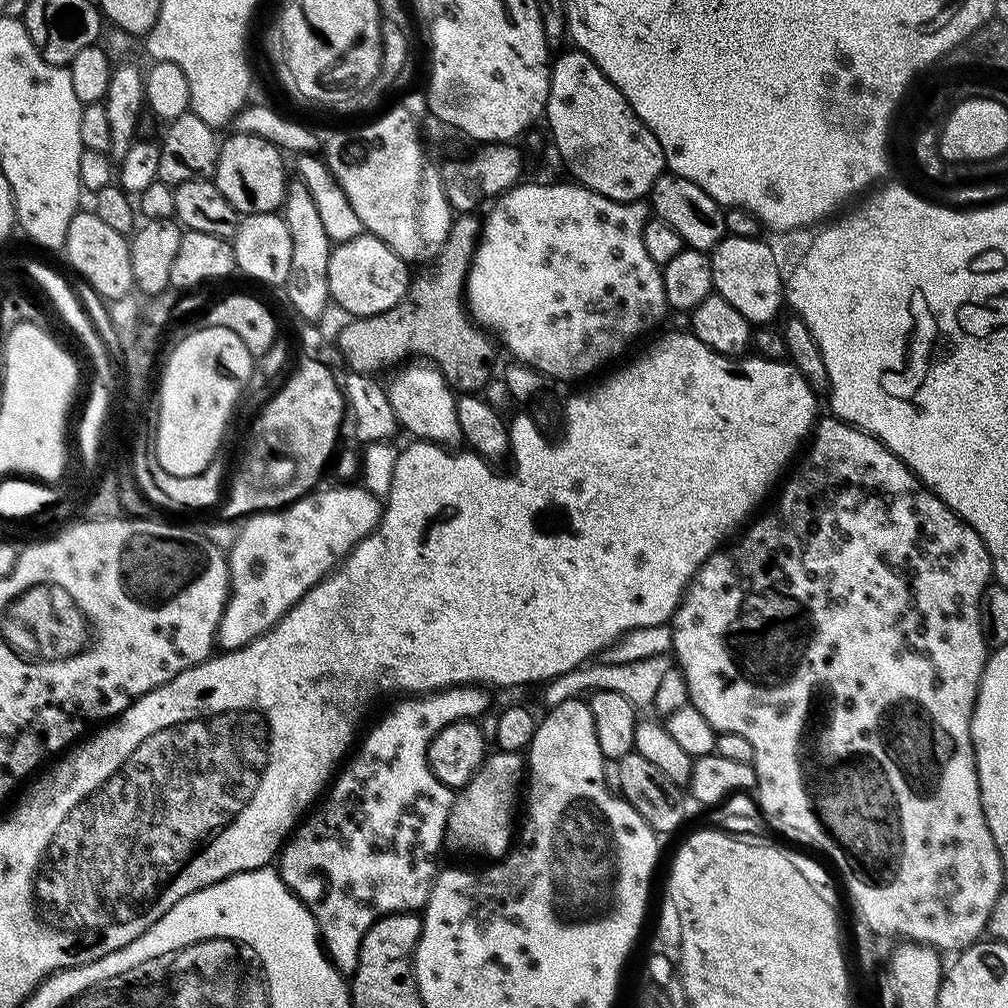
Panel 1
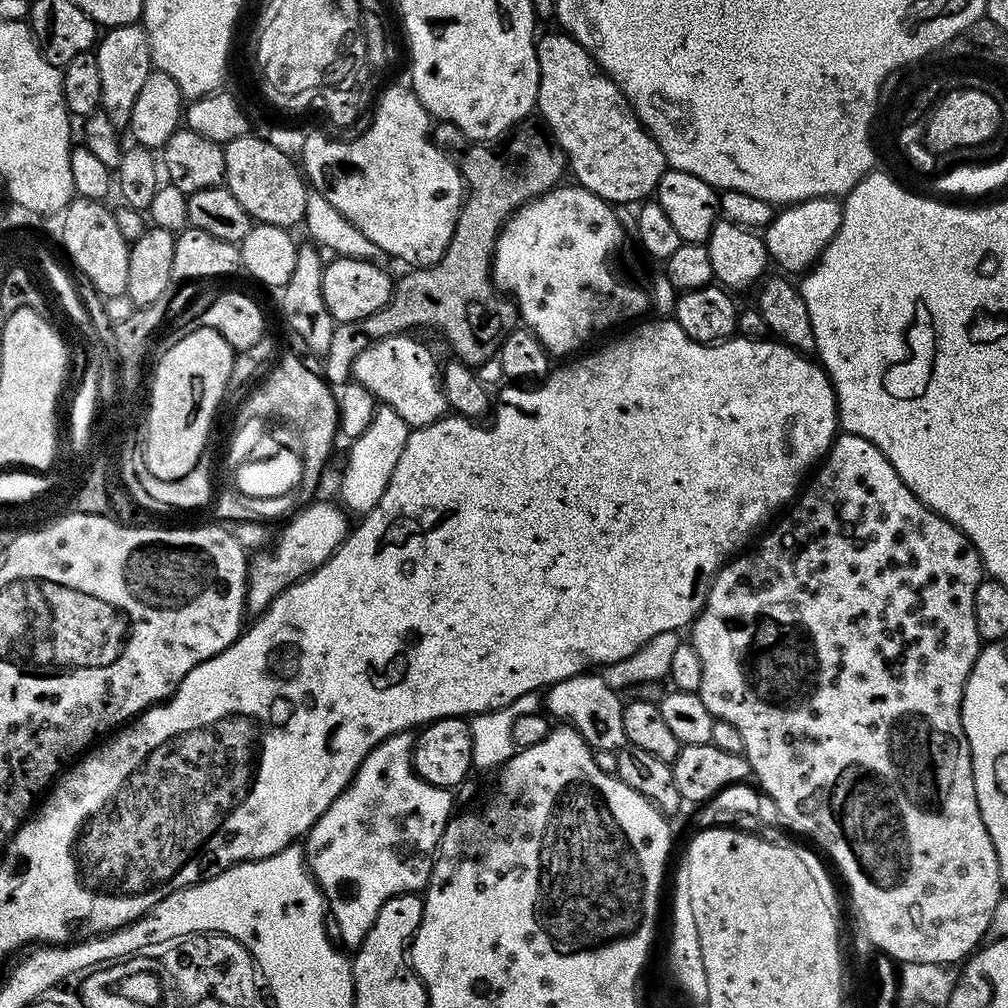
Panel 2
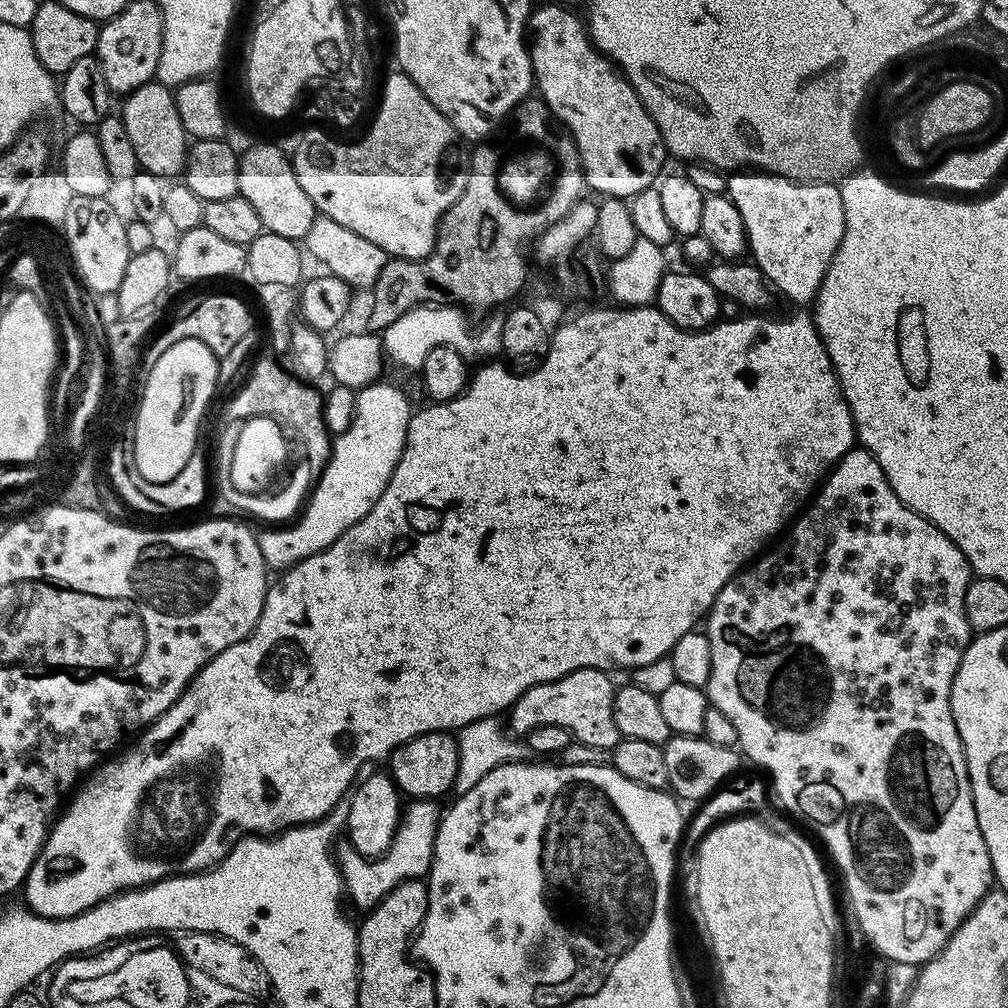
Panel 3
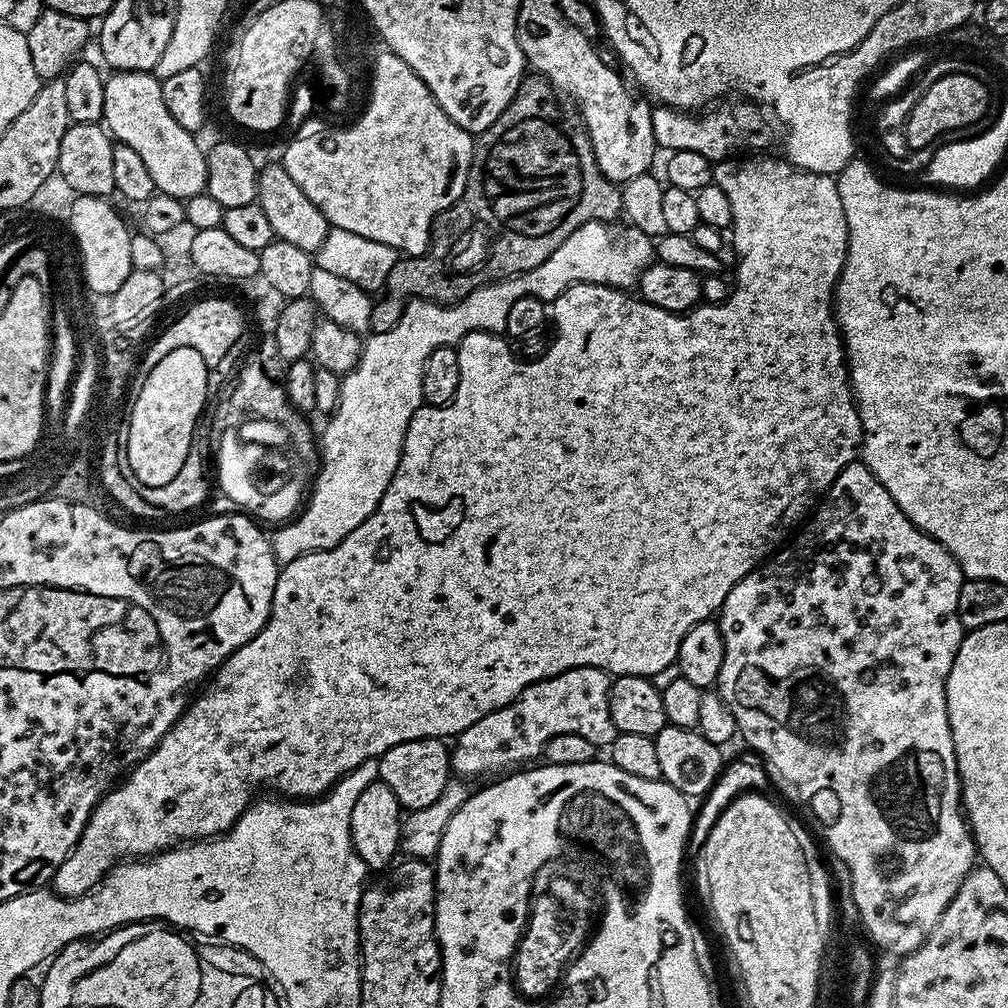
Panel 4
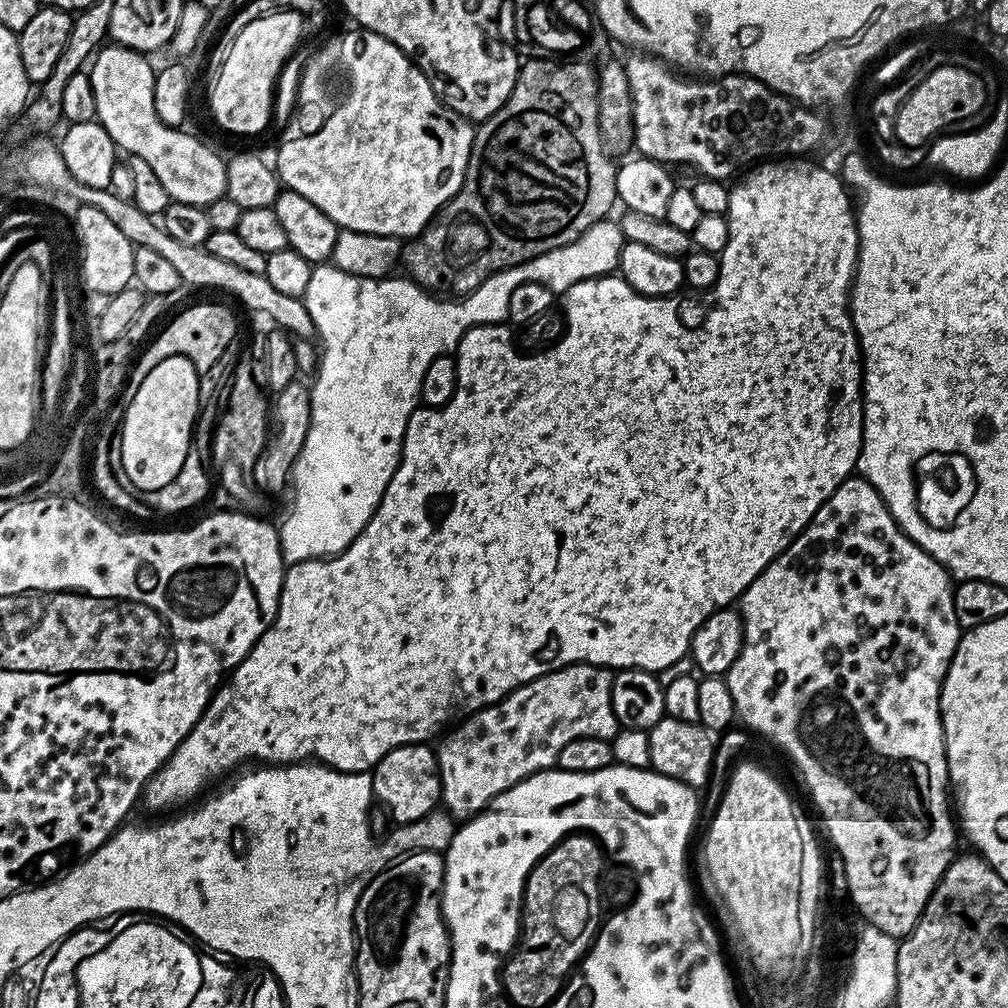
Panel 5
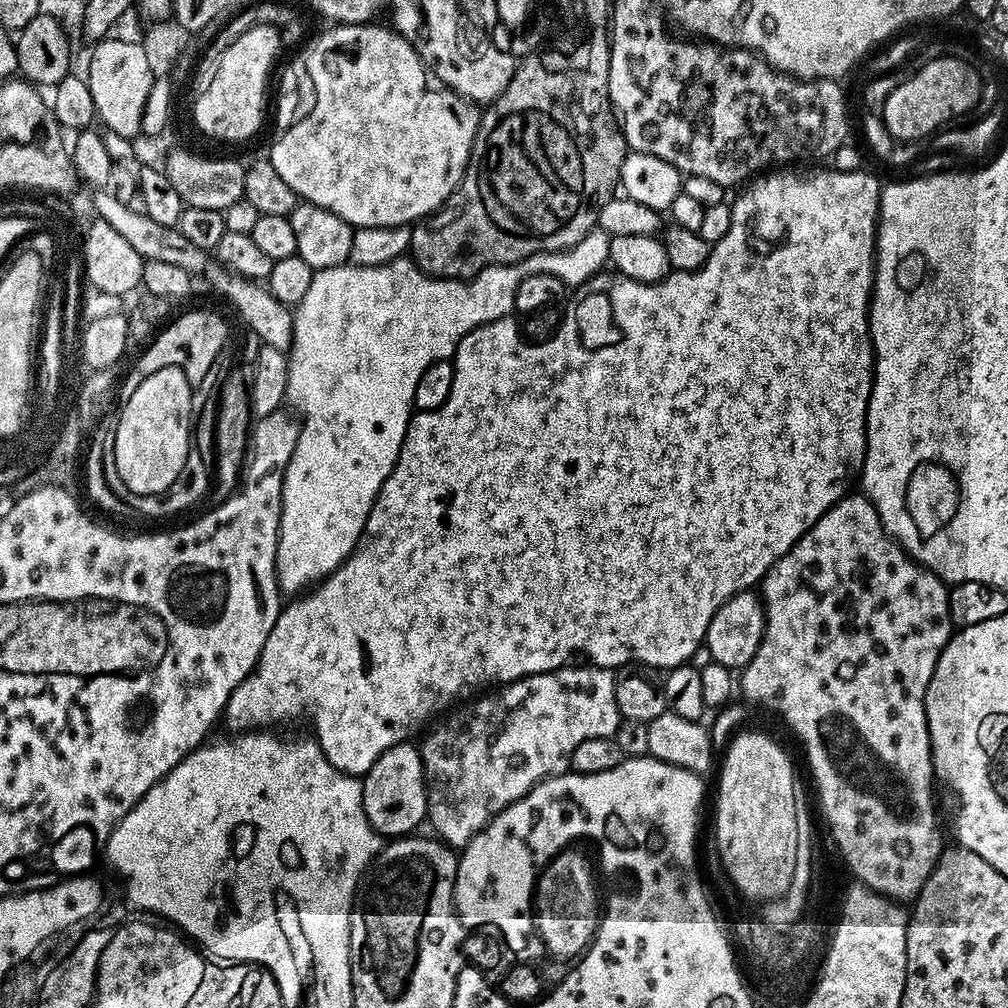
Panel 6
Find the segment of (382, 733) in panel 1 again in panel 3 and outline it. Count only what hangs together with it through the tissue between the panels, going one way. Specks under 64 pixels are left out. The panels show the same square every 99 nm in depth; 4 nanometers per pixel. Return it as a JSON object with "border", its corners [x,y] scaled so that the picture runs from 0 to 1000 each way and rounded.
{"border":[[[410,793],[409,798],[400,803],[393,825],[390,827],[389,834],[386,841],[373,850],[373,852],[365,852],[355,845],[355,843],[348,839],[341,839],[338,843],[337,849],[335,845],[335,860],[337,863],[337,871],[339,874],[340,884],[360,903],[368,903],[372,901],[375,894],[383,888],[387,883],[391,883],[391,879],[395,879],[404,873],[416,873],[424,870],[425,864],[429,862],[429,844],[433,838],[433,824],[437,818],[437,811],[438,809],[438,803],[433,803],[434,800],[427,794]]]}

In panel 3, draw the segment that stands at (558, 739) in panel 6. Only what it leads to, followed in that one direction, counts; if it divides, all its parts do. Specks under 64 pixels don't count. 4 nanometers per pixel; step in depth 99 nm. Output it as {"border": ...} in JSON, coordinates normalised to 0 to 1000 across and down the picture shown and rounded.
{"border":[[[578,663],[577,665],[569,665],[550,677],[531,679],[529,683],[522,684],[512,693],[512,697],[506,703],[506,711],[508,710],[508,718],[506,717],[507,725],[512,728],[523,728],[526,723],[533,722],[539,718],[558,720],[563,726],[566,726],[572,735],[584,738],[585,740],[608,742],[617,731],[613,720],[609,720],[611,683],[603,670],[602,666],[593,663]]]}

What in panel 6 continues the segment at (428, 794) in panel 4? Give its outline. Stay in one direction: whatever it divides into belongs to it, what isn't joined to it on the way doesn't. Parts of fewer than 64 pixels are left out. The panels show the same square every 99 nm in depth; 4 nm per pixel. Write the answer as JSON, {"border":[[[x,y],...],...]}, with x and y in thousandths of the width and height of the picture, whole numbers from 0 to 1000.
{"border":[[[402,736],[387,740],[367,760],[367,764],[362,766],[359,771],[361,783],[359,784],[359,800],[361,801],[362,814],[369,820],[371,825],[376,825],[381,831],[400,831],[406,827],[412,826],[413,821],[418,816],[422,816],[425,808],[425,779],[421,776],[421,761],[417,751],[417,743],[412,737]]]}

